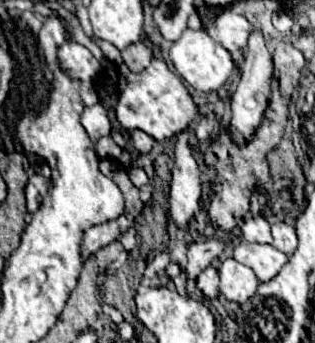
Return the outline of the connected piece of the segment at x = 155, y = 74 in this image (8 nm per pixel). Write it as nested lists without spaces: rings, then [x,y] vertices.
[[[154,58],[150,66],[144,68],[140,74],[132,74],[126,66],[122,66],[122,72],[126,74],[126,88],[122,90],[116,106],[116,118],[122,124],[122,128],[138,128],[148,136],[156,138],[158,142],[168,140],[190,128],[192,120],[196,118],[196,104],[182,78],[174,74],[164,60]]]

